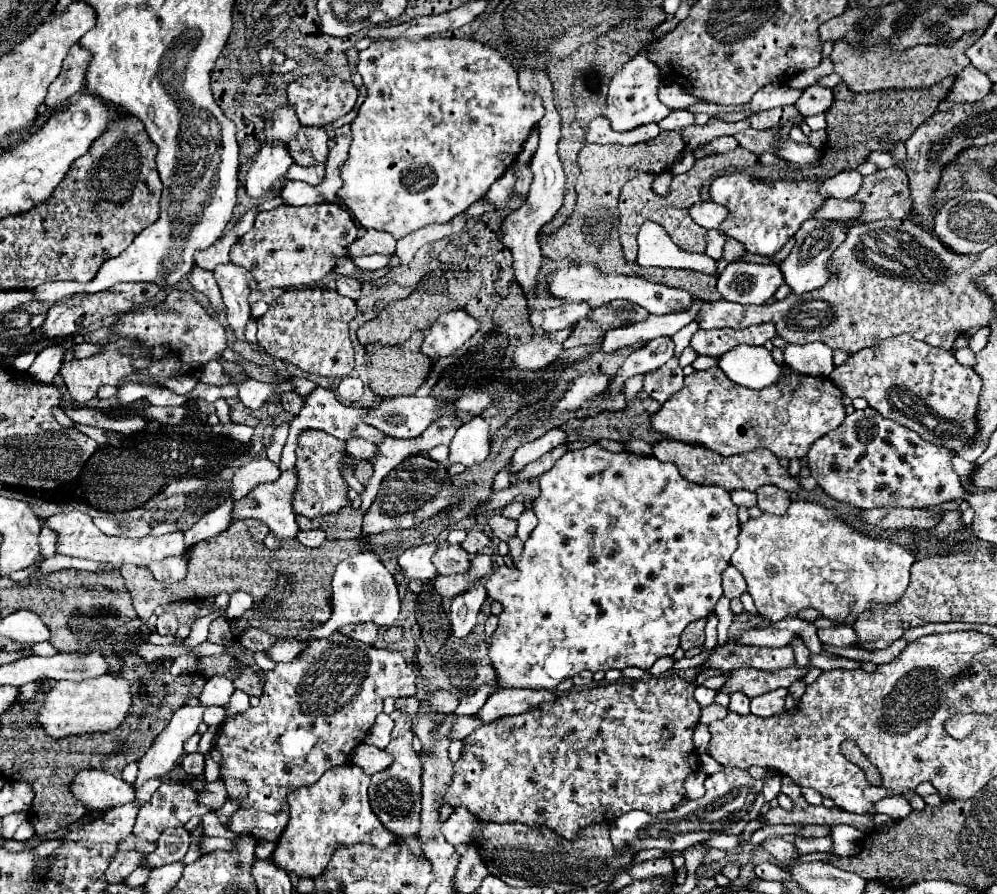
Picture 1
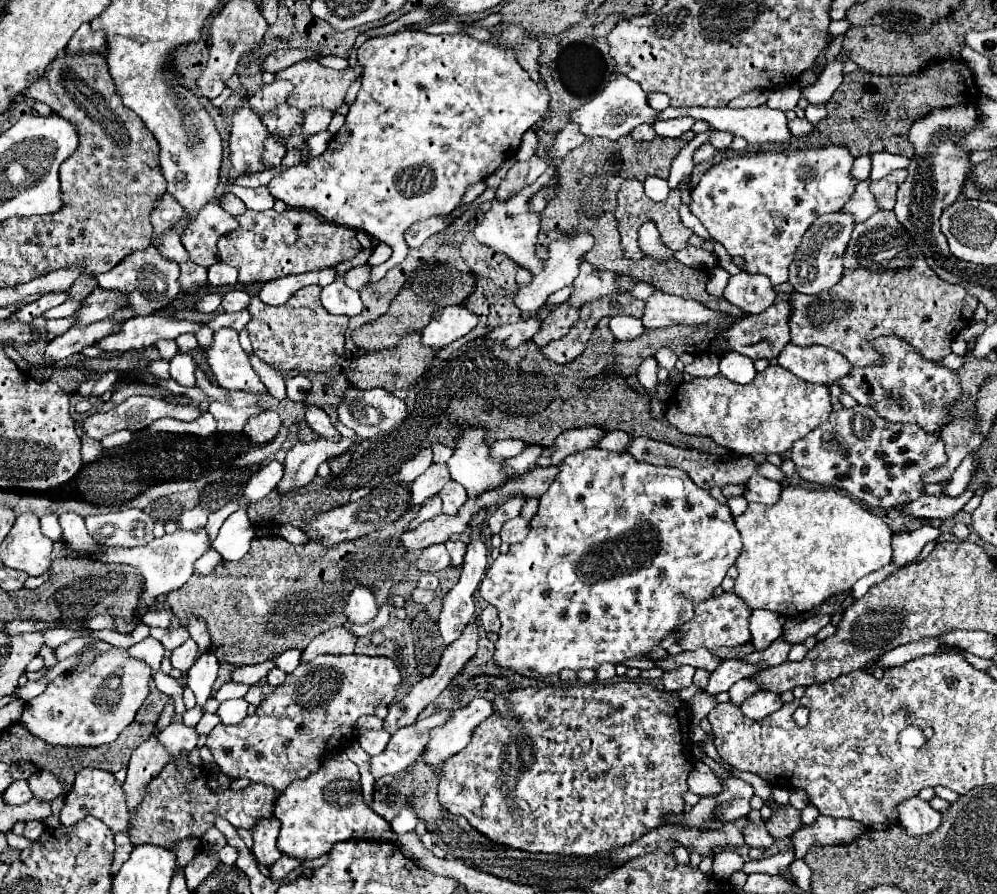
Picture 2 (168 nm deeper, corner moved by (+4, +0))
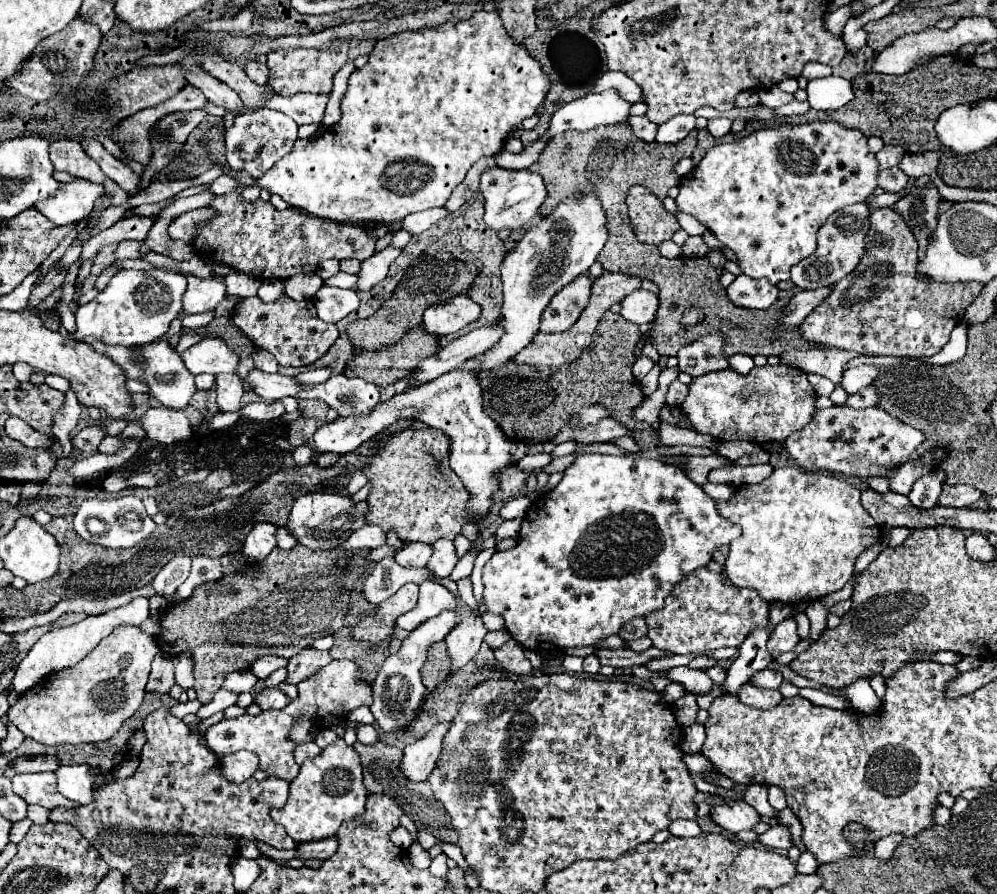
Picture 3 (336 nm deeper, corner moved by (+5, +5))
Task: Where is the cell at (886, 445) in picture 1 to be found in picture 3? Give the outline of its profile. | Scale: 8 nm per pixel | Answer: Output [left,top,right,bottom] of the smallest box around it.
[786,406,924,478]

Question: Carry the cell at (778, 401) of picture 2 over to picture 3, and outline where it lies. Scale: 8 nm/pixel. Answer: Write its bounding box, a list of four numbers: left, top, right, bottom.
[682,364,816,444]

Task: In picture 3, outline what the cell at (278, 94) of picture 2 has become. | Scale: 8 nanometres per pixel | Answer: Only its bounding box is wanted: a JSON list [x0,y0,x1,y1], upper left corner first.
[244,60,268,84]

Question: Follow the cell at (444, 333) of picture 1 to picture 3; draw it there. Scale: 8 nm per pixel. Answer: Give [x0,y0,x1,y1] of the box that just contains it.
[424,294,480,336]

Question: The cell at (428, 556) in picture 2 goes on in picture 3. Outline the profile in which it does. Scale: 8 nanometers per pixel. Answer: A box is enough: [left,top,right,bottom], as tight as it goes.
[394,542,430,568]

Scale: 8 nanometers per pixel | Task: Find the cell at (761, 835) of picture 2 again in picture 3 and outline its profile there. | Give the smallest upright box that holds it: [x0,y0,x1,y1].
[710,796,760,832]

